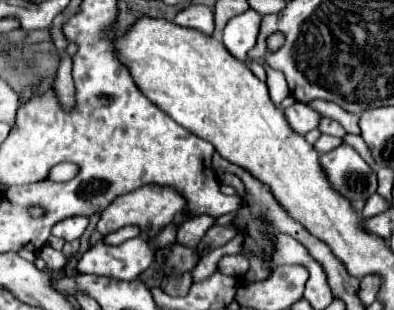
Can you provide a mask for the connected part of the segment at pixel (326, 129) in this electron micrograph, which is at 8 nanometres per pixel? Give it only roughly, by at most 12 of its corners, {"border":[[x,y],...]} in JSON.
{"border":[[323,119],[319,125],[323,133],[335,135],[339,139],[347,135],[337,121]]}

